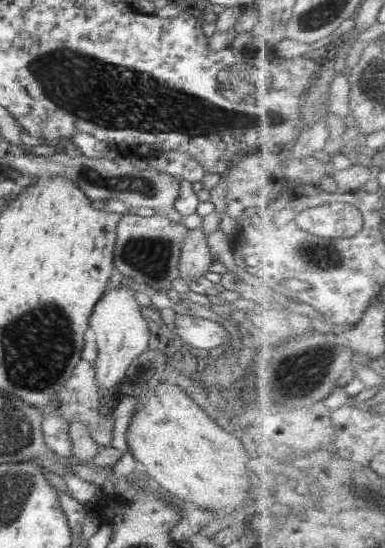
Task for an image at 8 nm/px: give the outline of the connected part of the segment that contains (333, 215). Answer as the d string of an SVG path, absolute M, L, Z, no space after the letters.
M334 201L302 212L299 224L325 239L353 238L364 231L365 217L355 204Z

